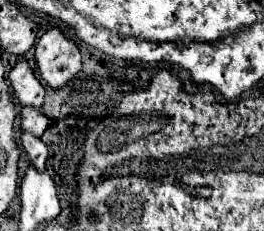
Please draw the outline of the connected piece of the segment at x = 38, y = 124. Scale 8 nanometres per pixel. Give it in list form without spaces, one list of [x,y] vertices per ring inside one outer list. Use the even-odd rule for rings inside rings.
[[[23,107],[21,109],[21,125],[19,129],[23,133],[31,133],[33,137],[41,137],[43,131],[47,129],[49,125],[49,119],[41,113],[41,111],[33,111],[33,107]]]

